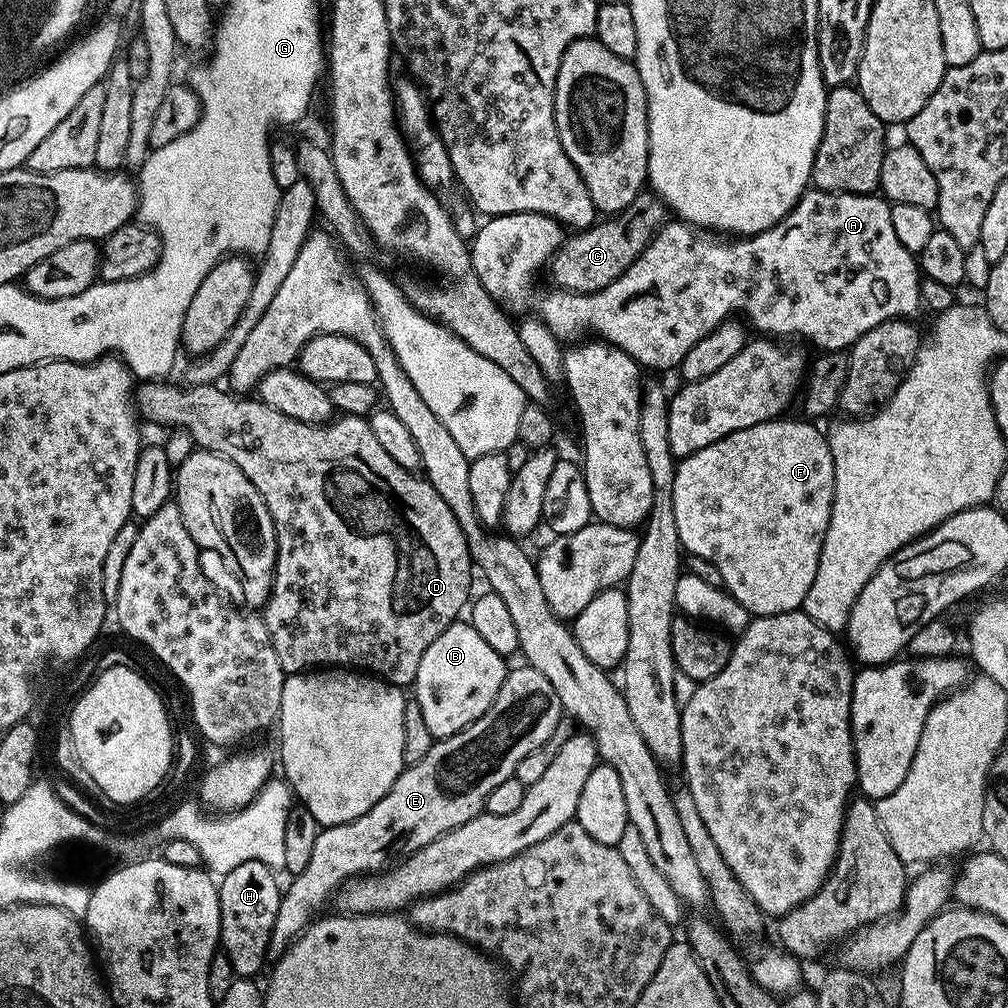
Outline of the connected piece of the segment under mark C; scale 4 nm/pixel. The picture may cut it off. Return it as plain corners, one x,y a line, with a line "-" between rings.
645,190
626,206
626,210
611,218
569,235
560,244
550,261
552,280
557,289
566,292
597,292
614,282
646,250
666,222
666,205
655,192

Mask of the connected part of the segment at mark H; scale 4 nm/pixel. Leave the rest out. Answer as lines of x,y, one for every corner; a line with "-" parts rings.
242,862
218,884
220,893
220,942
219,947
230,958
237,977
256,978
269,959
270,934
274,930
274,918
278,918
278,906
282,895
281,885
276,885
277,873
262,862

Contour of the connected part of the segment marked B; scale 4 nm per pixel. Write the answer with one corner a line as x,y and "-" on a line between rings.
471,622
454,623
446,630
442,630
442,634
434,638
434,642
430,642
426,654
422,654
422,662
418,662
414,698
418,706
422,706
422,718
425,719
433,738
458,734
463,728
470,726
478,718
482,718
482,714
486,714
486,710
494,702
502,682
510,671
509,665
504,664
507,664
505,657
500,656
498,650
493,650
487,644
482,634
474,630

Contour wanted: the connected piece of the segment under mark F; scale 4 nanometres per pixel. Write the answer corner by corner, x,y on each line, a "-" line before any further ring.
777,418
768,420
764,424
755,424
746,430
738,430
694,454
683,457
677,463
674,474
674,486
672,487
674,523
678,525
681,549
698,558
706,558
706,562
714,562
714,566
718,566
723,589
740,602
753,617
794,612
803,605
810,586
814,586
814,574
818,574
822,542
826,538
826,530
834,502
834,458
830,454
827,435
823,431
819,432
812,425
815,423
809,422
807,419
788,419

